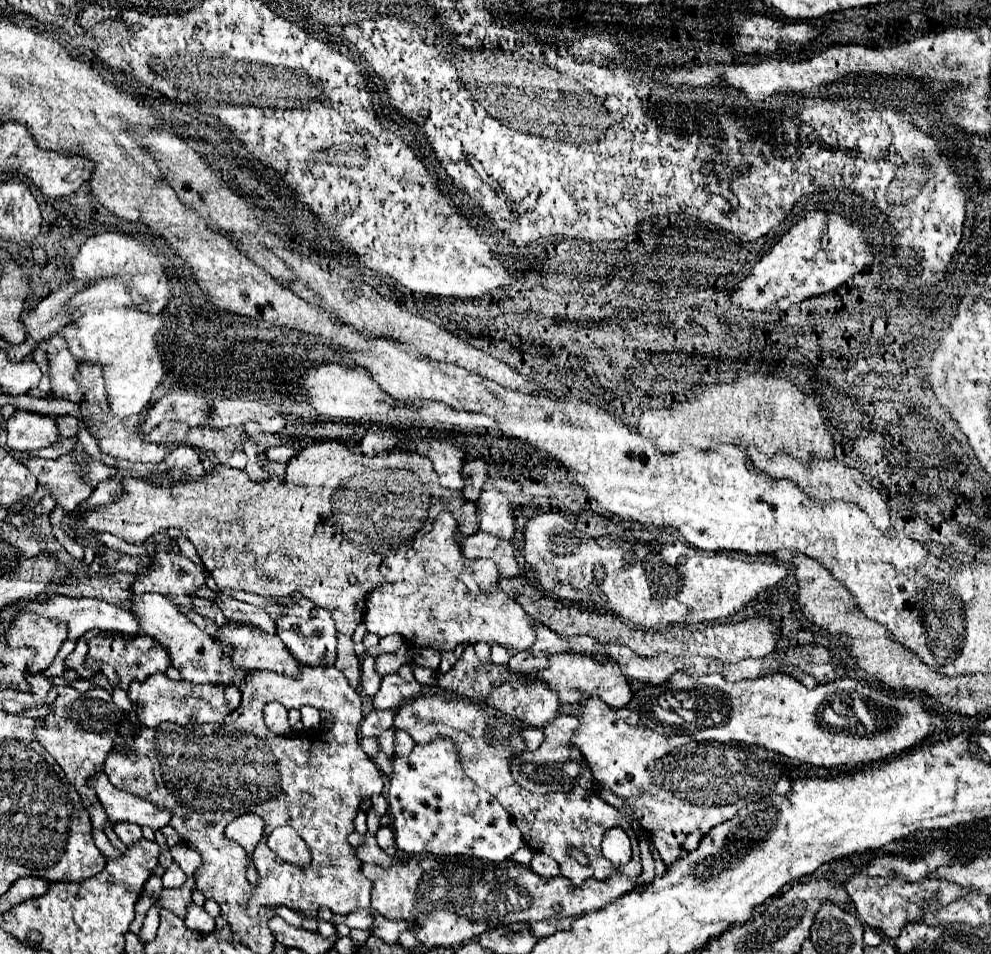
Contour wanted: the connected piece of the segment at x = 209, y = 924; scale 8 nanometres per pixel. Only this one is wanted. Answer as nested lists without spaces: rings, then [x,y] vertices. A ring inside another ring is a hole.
[[[193,902],[188,907],[184,922],[187,927],[199,933],[209,933],[215,929],[215,920],[206,913],[202,906],[197,906]]]

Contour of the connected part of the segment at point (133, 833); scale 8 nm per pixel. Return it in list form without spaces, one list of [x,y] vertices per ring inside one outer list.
[[[116,823],[114,827],[114,833],[118,835],[118,839],[126,845],[126,847],[132,847],[136,845],[136,841],[142,839],[142,829],[138,825],[128,825],[128,823]]]

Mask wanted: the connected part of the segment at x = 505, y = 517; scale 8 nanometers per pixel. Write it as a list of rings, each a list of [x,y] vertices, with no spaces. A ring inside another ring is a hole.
[[[496,489],[482,491],[478,499],[478,527],[480,531],[492,533],[502,539],[512,539],[514,535],[514,509],[504,493]]]

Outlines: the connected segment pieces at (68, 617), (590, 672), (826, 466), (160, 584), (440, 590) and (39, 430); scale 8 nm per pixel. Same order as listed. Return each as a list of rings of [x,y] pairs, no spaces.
[[[58,595],[58,597],[44,599],[44,601],[22,603],[22,611],[36,611],[52,621],[66,623],[70,639],[80,639],[90,629],[98,629],[102,633],[116,633],[116,635],[124,635],[124,637],[136,637],[142,633],[142,629],[138,627],[138,619],[134,619],[134,615],[130,611],[126,611],[120,605],[100,601],[100,599],[70,599],[70,597]]]
[[[556,653],[548,659],[548,667],[538,671],[536,677],[540,681],[544,681],[546,685],[554,687],[560,695],[562,703],[582,703],[582,695],[598,695],[608,707],[620,709],[626,707],[632,699],[632,691],[630,685],[626,681],[626,677],[622,675],[622,671],[614,665],[614,663],[606,663],[606,665],[598,665],[592,657],[582,655],[582,653]]]
[[[746,447],[746,453],[752,457],[754,465],[772,475],[772,477],[784,477],[784,479],[792,479],[794,483],[798,483],[808,495],[812,497],[820,497],[820,499],[844,499],[844,501],[854,501],[858,503],[870,517],[872,517],[872,523],[884,533],[888,527],[890,527],[890,509],[886,505],[886,501],[880,497],[880,489],[872,487],[864,475],[856,469],[850,469],[846,467],[844,463],[836,461],[836,459],[814,459],[810,465],[804,465],[802,461],[798,459],[792,459],[788,457],[786,453],[778,453],[774,455],[774,459],[766,459],[766,455],[762,455],[758,451],[758,447]]]
[[[156,553],[150,573],[138,575],[130,591],[132,595],[154,591],[192,611],[196,589],[206,585],[206,579],[208,571],[190,561],[184,553]]]
[[[440,513],[430,533],[398,547],[398,551],[384,557],[380,571],[384,573],[388,585],[374,589],[366,603],[364,625],[370,633],[376,633],[380,637],[398,633],[416,647],[434,647],[438,651],[454,651],[462,643],[474,645],[486,641],[488,645],[498,643],[506,647],[510,655],[526,651],[536,641],[534,621],[510,595],[506,595],[498,587],[498,565],[490,559],[466,559],[462,555],[458,523],[450,513]]]
[[[16,411],[8,423],[8,445],[16,451],[36,451],[60,439],[56,419],[28,411]]]

